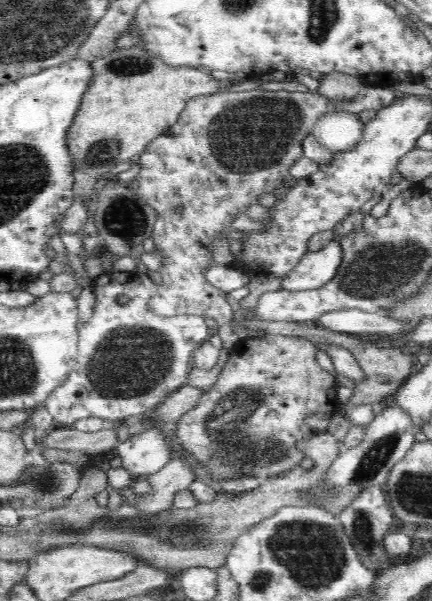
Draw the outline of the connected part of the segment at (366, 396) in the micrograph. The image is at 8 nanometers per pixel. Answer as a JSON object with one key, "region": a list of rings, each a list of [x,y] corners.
{"region":[[[251,317],[250,319],[244,319],[243,326],[245,329],[256,329],[273,335],[283,335],[283,337],[301,337],[315,344],[322,351],[325,351],[327,346],[339,346],[349,350],[356,359],[356,362],[361,366],[361,370],[365,372],[366,377],[363,379],[363,383],[356,384],[354,392],[346,402],[346,405],[370,405],[380,402],[385,395],[395,393],[404,384],[404,381],[414,373],[409,353],[405,354],[401,350],[394,348],[381,349],[381,347],[377,347],[373,343],[364,343],[357,337],[351,337],[350,334],[329,331],[314,323],[263,321]]]}

